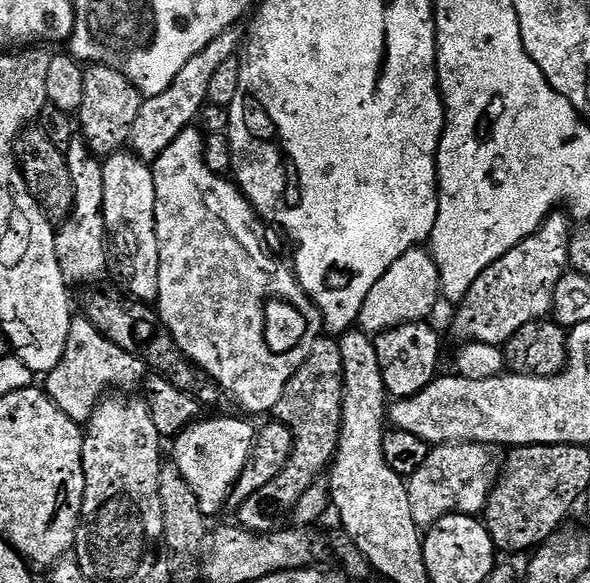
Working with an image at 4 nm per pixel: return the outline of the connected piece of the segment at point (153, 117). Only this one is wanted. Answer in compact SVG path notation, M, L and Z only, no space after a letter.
M233 26L218 34L218 38L210 41L198 54L194 54L194 58L190 58L190 62L186 62L186 66L182 66L174 82L170 82L170 86L166 86L164 92L159 92L157 96L149 96L141 103L130 141L131 151L141 160L155 162L162 150L166 150L166 146L170 146L170 142L174 142L174 138L178 138L178 134L182 134L185 128L191 127L203 113L205 105L208 104L210 82L218 66L233 59L239 48L241 51L242 40L240 44L238 29L239 27Z

